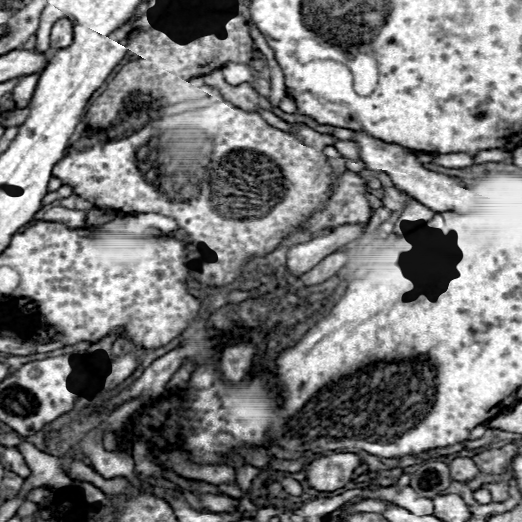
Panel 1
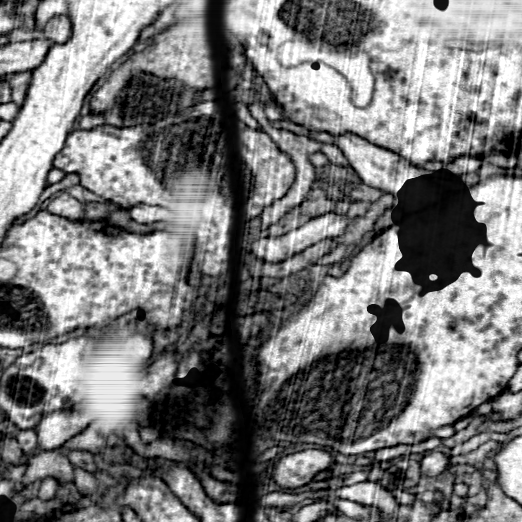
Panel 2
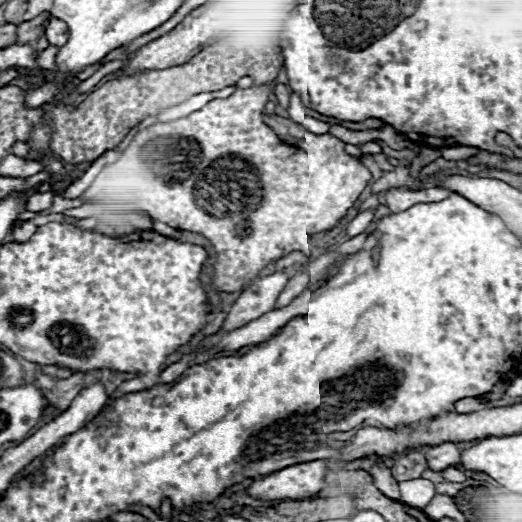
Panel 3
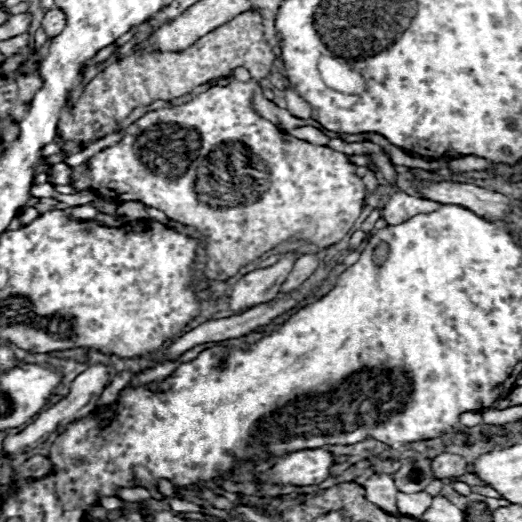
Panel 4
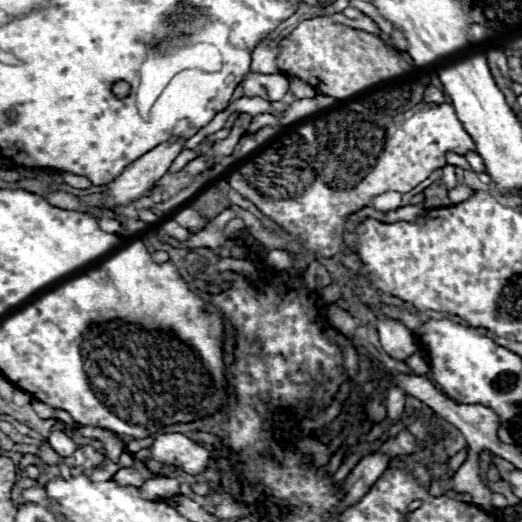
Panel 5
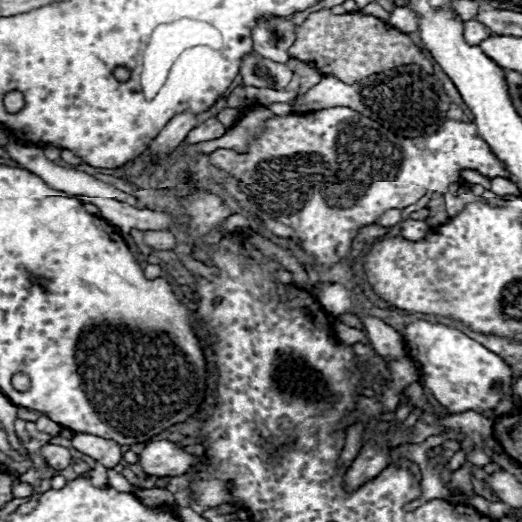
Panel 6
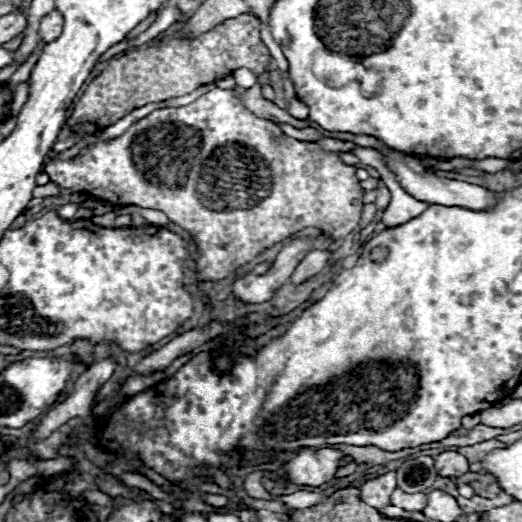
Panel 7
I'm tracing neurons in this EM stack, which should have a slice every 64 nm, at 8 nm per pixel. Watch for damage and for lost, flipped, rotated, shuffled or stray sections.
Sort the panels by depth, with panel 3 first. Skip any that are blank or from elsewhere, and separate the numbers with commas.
3, 4, 7, 1, 2, 5, 6

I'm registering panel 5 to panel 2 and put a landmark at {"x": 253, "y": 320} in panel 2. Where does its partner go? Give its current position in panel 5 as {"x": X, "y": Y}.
{"x": 241, "y": 303}

